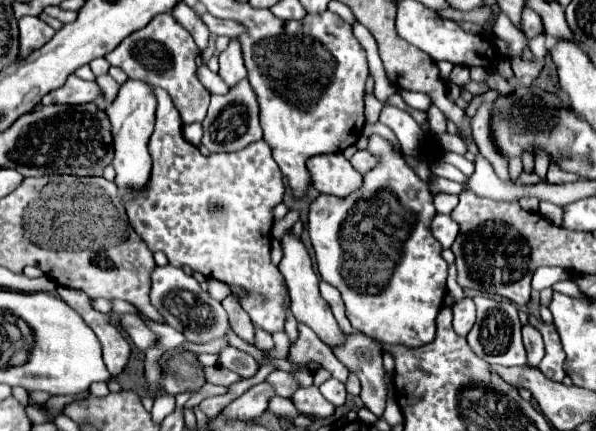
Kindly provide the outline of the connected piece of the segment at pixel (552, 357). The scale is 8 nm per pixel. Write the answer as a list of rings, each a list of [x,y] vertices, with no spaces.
[[[529,314],[529,323],[536,328],[539,328],[543,340],[545,340],[545,358],[541,360],[539,364],[539,370],[549,378],[549,380],[555,380],[555,382],[561,382],[565,378],[565,372],[563,372],[563,362],[565,362],[565,352],[561,348],[561,340],[559,340],[559,334],[555,330],[553,324],[545,324],[537,318]]]

